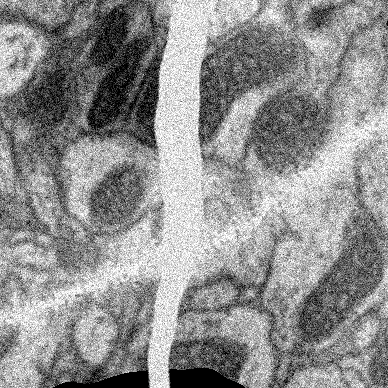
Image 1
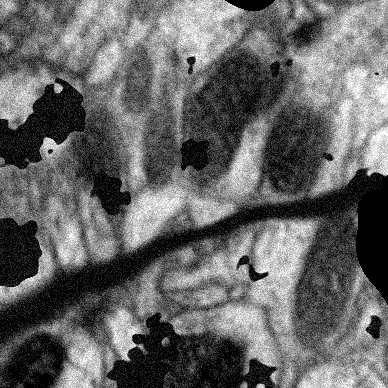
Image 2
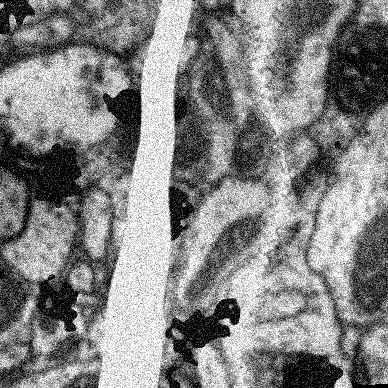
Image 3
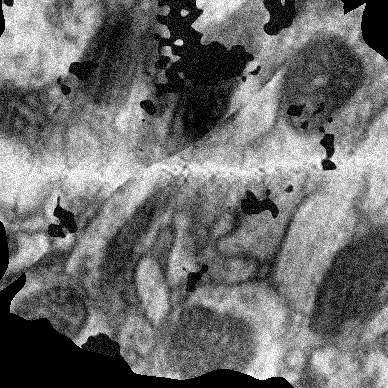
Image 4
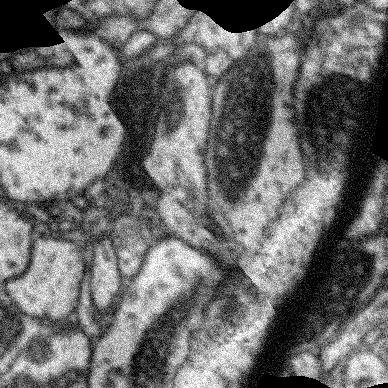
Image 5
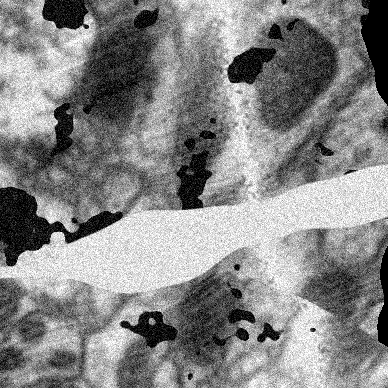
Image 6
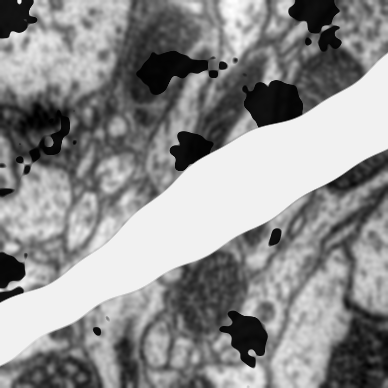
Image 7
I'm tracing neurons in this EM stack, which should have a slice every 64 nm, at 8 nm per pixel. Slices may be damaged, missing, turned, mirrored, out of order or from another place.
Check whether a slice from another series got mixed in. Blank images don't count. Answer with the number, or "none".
none

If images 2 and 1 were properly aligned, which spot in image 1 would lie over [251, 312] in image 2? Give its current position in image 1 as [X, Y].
[256, 319]

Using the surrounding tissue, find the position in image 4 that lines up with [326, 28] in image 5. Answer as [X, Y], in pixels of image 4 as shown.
[310, 7]

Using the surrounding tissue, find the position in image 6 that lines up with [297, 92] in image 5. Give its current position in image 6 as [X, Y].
[253, 30]

